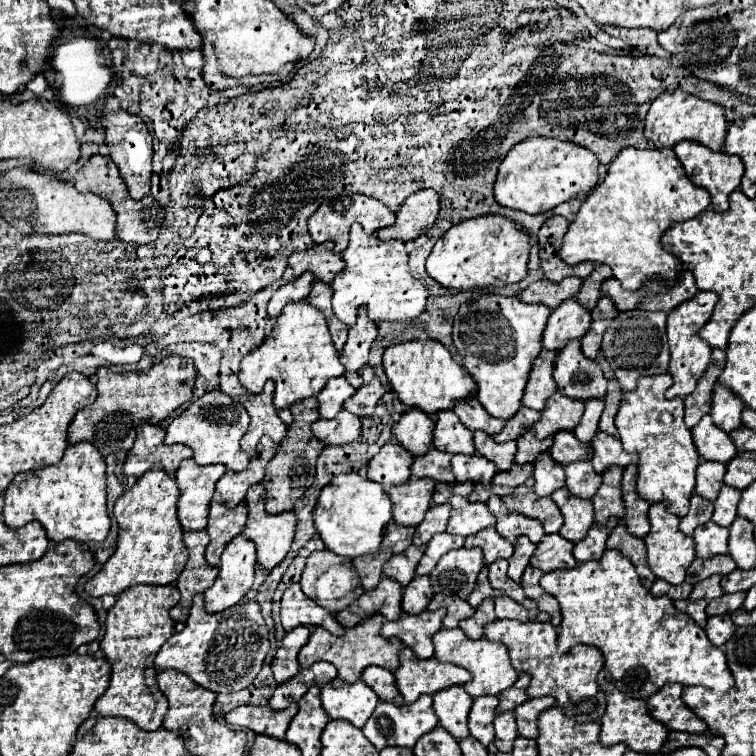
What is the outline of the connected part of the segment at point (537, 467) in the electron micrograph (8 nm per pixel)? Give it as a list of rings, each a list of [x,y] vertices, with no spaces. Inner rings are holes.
[[[540,454],[534,462],[534,492],[540,496],[550,496],[554,490],[564,486],[564,466],[552,462],[552,456]]]

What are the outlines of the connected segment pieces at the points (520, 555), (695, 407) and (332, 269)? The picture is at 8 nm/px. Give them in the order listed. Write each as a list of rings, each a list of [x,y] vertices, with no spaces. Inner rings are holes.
[[[524,536],[518,538],[518,542],[516,542],[516,546],[514,546],[514,554],[512,554],[512,558],[508,560],[508,562],[510,562],[510,566],[508,566],[508,576],[510,576],[514,582],[520,582],[520,576],[522,576],[524,568],[528,566],[534,548],[536,548],[536,544],[532,544],[528,538],[524,538]]]
[[[712,350],[712,360],[704,376],[700,378],[696,390],[684,398],[684,422],[688,428],[696,426],[704,414],[710,412],[710,398],[712,398],[712,386],[716,384],[722,368],[726,364],[726,352],[724,350]]]
[[[332,242],[326,244],[316,244],[310,250],[304,252],[294,252],[288,258],[288,266],[292,268],[294,276],[300,276],[304,272],[312,272],[316,276],[316,280],[330,284],[332,278],[344,270],[344,262],[340,258],[340,254],[332,252]]]

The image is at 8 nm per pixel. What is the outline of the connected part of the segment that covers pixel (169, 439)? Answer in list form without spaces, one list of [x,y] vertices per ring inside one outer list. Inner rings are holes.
[[[206,392],[194,398],[186,410],[182,410],[172,424],[166,428],[166,444],[184,444],[192,448],[194,460],[198,464],[224,464],[232,472],[242,472],[250,456],[240,450],[240,440],[246,434],[250,416],[244,406],[224,392]]]

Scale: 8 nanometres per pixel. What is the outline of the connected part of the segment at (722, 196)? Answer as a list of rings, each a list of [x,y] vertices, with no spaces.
[[[688,140],[678,142],[678,144],[674,146],[674,152],[676,152],[676,156],[680,156],[680,162],[682,162],[688,178],[690,178],[696,186],[700,186],[700,188],[704,188],[704,190],[710,192],[712,208],[714,208],[716,212],[728,210],[728,196],[730,196],[730,192],[734,192],[734,190],[740,186],[740,178],[742,178],[742,174],[744,174],[744,166],[742,166],[740,158],[730,156],[730,154],[726,154],[726,152],[712,152],[710,148],[704,148],[702,144],[698,144],[698,142],[688,142]]]

